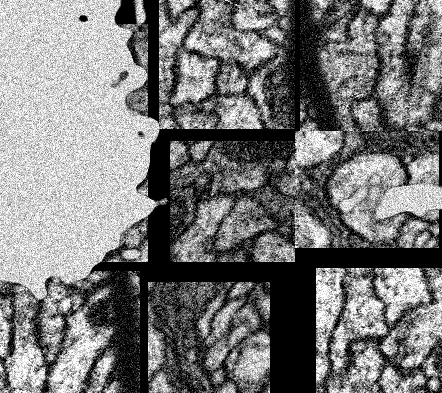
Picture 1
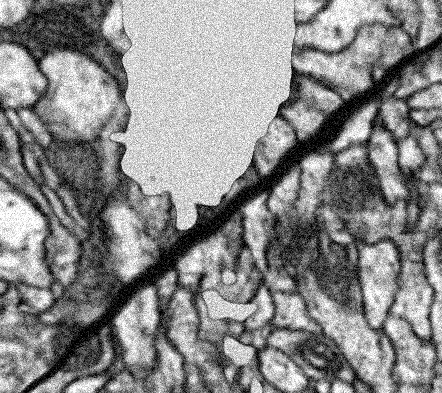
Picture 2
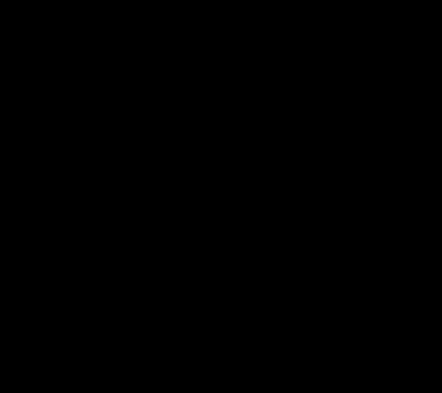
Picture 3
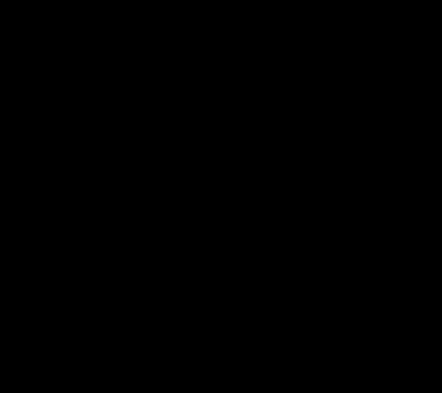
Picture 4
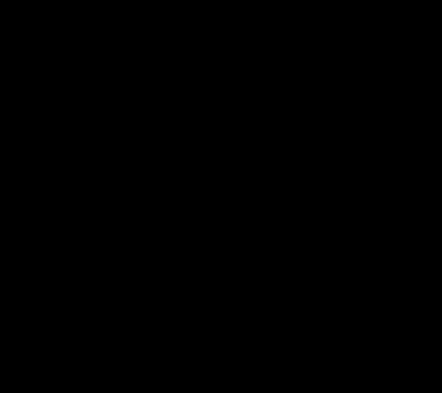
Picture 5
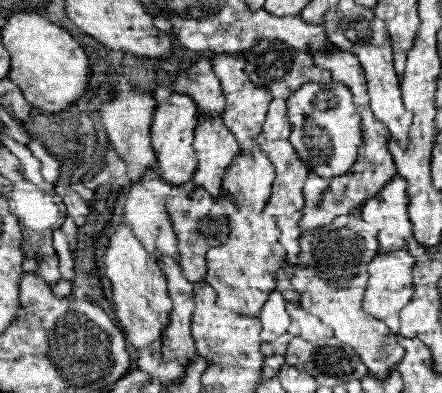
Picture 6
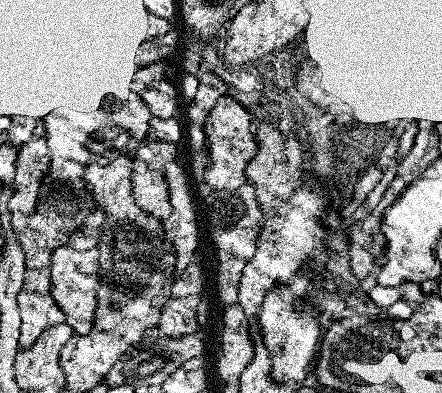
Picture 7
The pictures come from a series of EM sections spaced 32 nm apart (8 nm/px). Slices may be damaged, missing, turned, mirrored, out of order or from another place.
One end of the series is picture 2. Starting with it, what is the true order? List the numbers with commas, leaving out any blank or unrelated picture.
2, 7, 6, 1

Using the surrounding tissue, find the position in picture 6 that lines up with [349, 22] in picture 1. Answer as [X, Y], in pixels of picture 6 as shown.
[216, 289]

